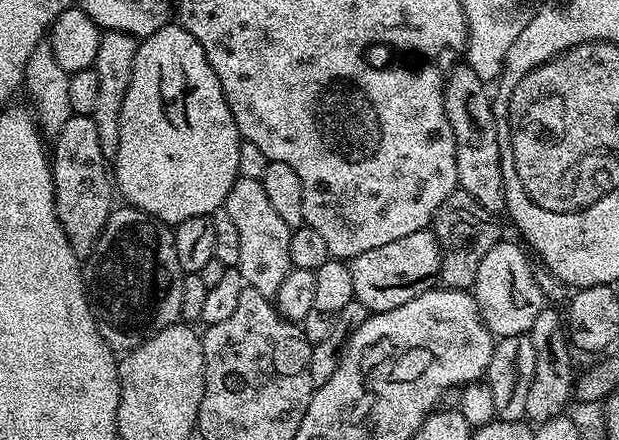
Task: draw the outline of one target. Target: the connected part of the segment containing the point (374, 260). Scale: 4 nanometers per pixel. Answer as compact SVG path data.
M428 229L409 233L409 237L401 237L397 241L389 241L389 245L380 245L377 249L369 249L369 253L361 253L356 259L350 260L353 273L353 293L361 305L367 307L368 312L388 311L397 309L397 305L405 305L423 291L428 291L438 280L441 269L441 249L439 239L434 230Z

